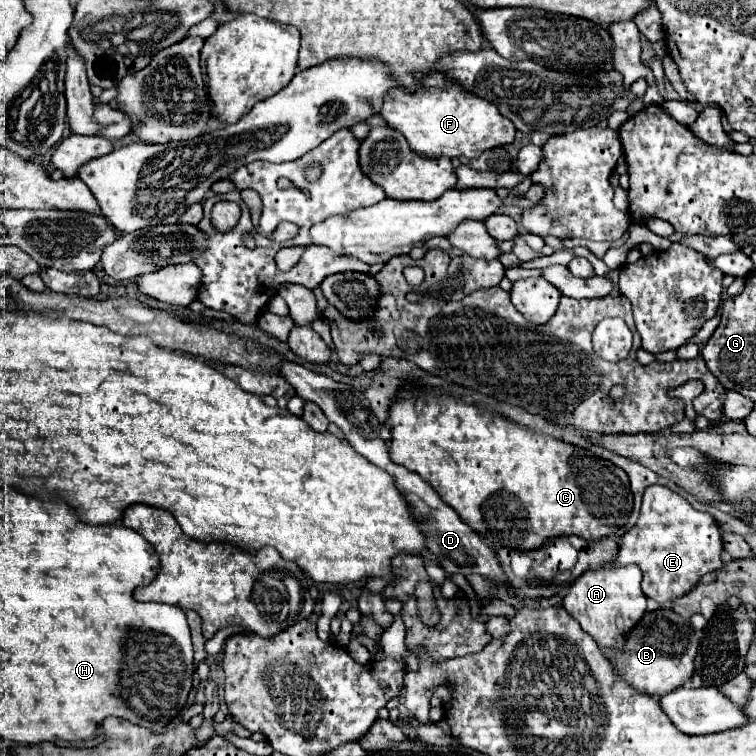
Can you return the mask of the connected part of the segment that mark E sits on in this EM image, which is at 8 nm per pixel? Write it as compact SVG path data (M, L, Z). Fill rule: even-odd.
M650 486L644 492L638 524L622 536L614 564L636 564L644 576L642 592L658 604L664 604L694 590L704 574L720 570L720 554L720 528L708 512L694 510L682 496L664 486Z

